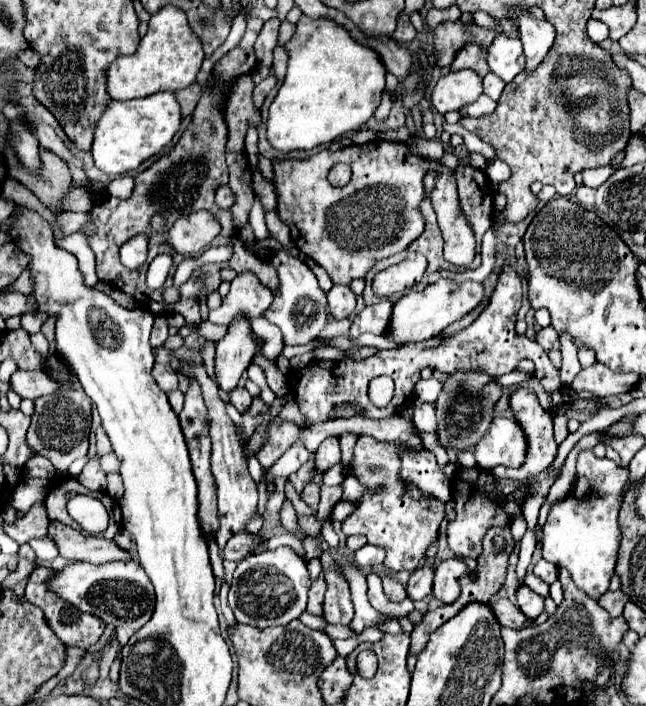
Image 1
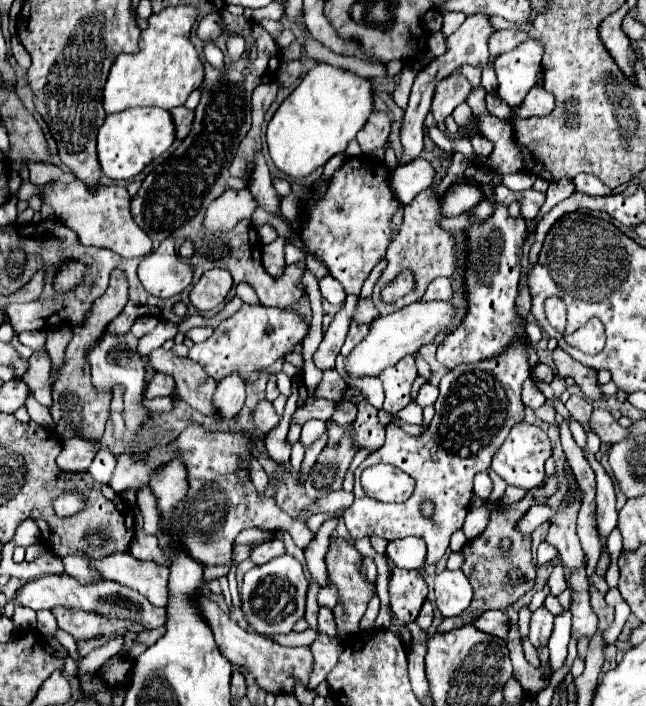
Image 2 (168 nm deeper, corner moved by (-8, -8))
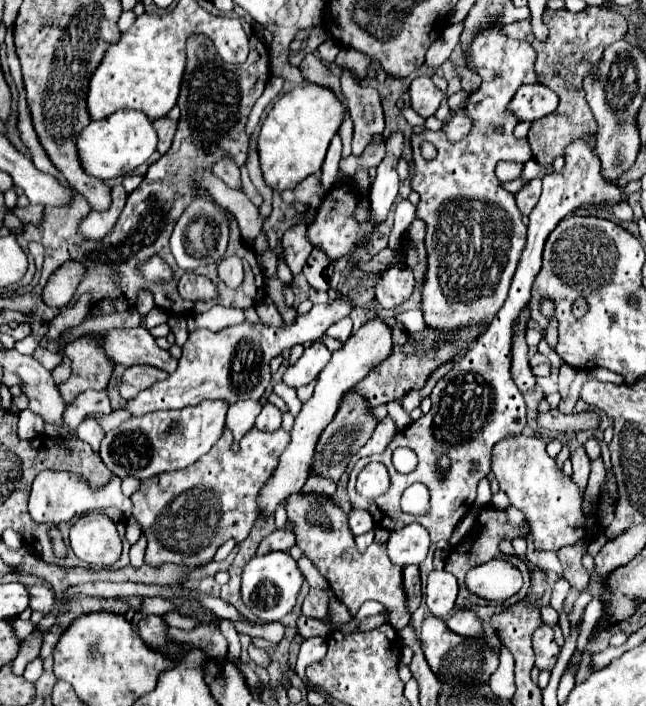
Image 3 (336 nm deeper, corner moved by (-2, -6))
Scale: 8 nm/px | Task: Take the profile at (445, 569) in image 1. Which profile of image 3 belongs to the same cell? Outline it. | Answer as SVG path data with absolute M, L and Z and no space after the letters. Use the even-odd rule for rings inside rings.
M433 570L427 578L427 596L425 602L431 614L445 618L455 608L455 598L459 592L457 578L447 570Z

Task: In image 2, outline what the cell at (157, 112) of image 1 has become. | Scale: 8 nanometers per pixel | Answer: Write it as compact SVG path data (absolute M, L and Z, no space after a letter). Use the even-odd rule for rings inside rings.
M131 108L105 118L97 132L97 154L101 170L111 180L129 180L137 176L153 158L161 156L175 140L171 114L159 108Z

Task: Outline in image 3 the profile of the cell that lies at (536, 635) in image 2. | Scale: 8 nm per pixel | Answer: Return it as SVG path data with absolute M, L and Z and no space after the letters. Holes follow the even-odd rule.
M541 624L537 632L533 632L533 650L535 650L535 664L539 670L551 670L559 656L559 646L553 640L553 630L549 624Z

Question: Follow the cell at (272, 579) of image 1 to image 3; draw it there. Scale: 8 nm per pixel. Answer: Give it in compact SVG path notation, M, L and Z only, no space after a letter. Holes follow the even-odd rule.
M269 552L265 556L255 556L243 568L241 598L257 618L261 618L263 622L275 622L293 610L301 584L303 574L297 568L297 562L289 556L289 552Z

